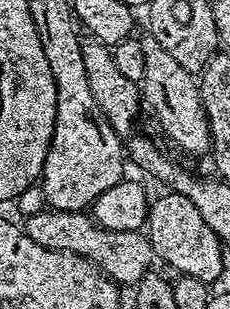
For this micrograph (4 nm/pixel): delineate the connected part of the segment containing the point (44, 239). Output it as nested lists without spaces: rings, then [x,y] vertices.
[[[46,210],[39,214],[31,214],[24,217],[23,229],[39,246],[81,255],[101,269],[118,286],[140,284],[144,276],[150,275],[152,268],[149,267],[155,264],[153,247],[144,231],[107,230],[99,226],[85,210],[79,212]]]

